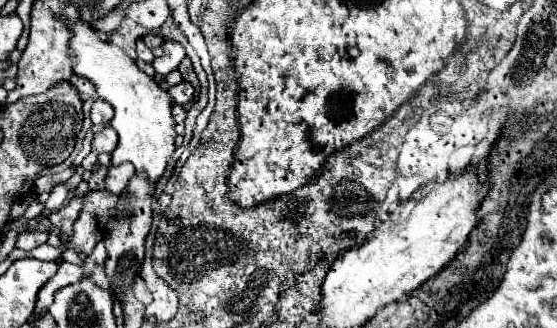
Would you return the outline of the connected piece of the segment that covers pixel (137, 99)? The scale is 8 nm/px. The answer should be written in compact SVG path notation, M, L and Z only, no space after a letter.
M71 23L73 39L71 39L71 55L75 59L73 73L87 77L93 81L99 97L109 101L115 109L115 117L111 119L111 127L119 135L119 143L111 153L111 165L132 163L135 173L145 173L147 181L155 185L175 151L175 119L171 115L173 97L159 89L159 85L145 75L135 61L117 45L103 41L91 25Z

